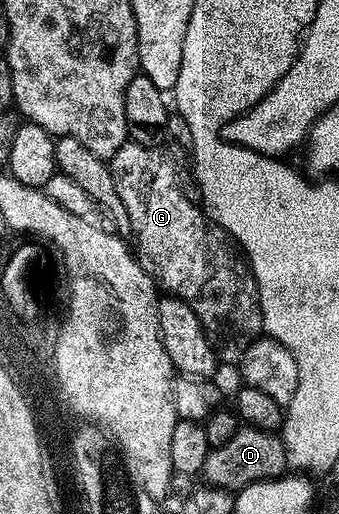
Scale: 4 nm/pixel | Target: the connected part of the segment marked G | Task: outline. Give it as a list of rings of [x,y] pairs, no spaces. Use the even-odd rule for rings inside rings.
[[[129,140],[122,148],[118,148],[118,152],[114,152],[110,165],[118,196],[122,196],[122,204],[126,204],[126,216],[130,216],[134,253],[141,268],[165,295],[181,298],[190,304],[190,308],[194,308],[194,316],[198,316],[221,363],[239,363],[246,348],[250,348],[250,344],[261,337],[264,328],[256,277],[252,275],[251,265],[240,247],[233,242],[225,227],[213,221],[197,203],[182,196],[172,159],[163,149]]]

